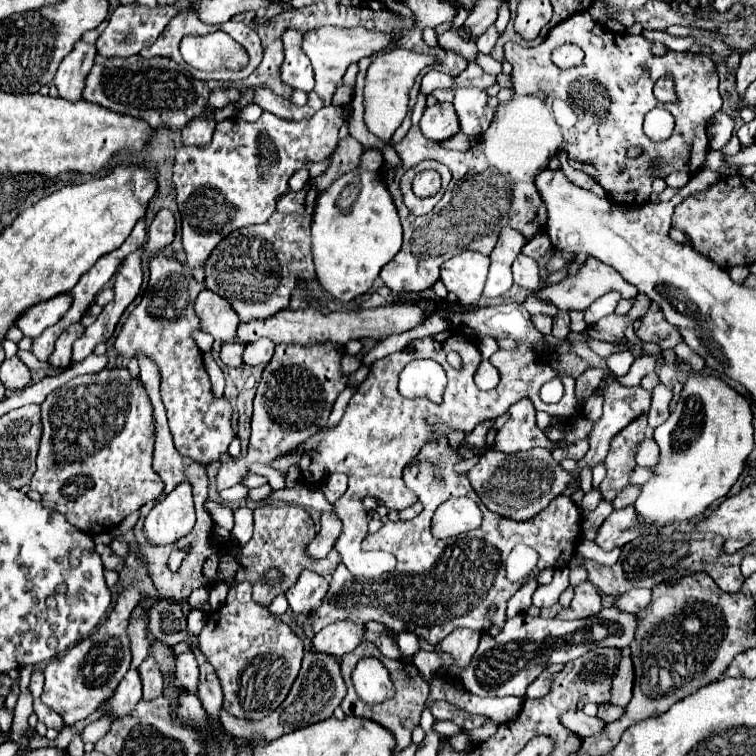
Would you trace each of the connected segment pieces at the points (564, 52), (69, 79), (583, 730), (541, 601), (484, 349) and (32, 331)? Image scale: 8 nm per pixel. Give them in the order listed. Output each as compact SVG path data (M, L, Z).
M566 44L560 46L558 50L554 50L552 54L552 62L560 68L572 68L572 66L580 66L582 62L582 50L574 44Z
M82 40L74 46L74 50L62 60L54 84L58 88L58 94L64 100L78 100L82 98L82 86L84 86L84 78L88 76L92 62L94 62L94 54L96 48L90 44L84 44Z
M566 712L562 716L562 724L568 726L572 732L576 732L582 738L586 738L590 734L598 734L606 728L606 722L602 718L598 718L598 716L590 718L584 712Z
M556 568L554 572L554 580L546 586L538 586L534 596L532 596L532 604L538 608L550 608L552 604L558 602L560 594L568 588L568 568Z
M480 338L480 340L478 340L478 348L480 348L484 360L488 360L494 352L500 350L500 346L498 346L498 342L496 342L494 338Z
M70 292L58 294L56 298L40 302L38 306L32 306L26 314L22 314L22 318L18 320L18 328L24 332L24 336L36 338L48 326L56 324L70 310L72 302L74 302L74 298Z

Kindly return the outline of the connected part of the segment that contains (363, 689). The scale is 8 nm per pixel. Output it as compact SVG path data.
M362 658L352 670L354 690L366 704L380 704L394 696L394 682L378 658Z

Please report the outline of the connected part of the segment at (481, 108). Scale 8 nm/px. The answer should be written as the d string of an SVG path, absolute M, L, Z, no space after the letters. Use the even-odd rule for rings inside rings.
M466 88L456 90L454 96L454 110L460 122L460 132L464 132L470 138L478 138L486 126L490 126L490 120L494 116L494 110L486 106L488 94L478 88Z

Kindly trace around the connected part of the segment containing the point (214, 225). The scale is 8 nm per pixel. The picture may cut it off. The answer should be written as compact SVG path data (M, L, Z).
M318 110L308 120L284 120L264 112L256 122L228 118L216 124L212 144L206 148L182 146L174 160L172 182L182 214L182 244L186 268L204 270L212 250L234 230L264 224L276 210L278 198L288 190L288 178L308 162L328 158L338 144L342 110Z

